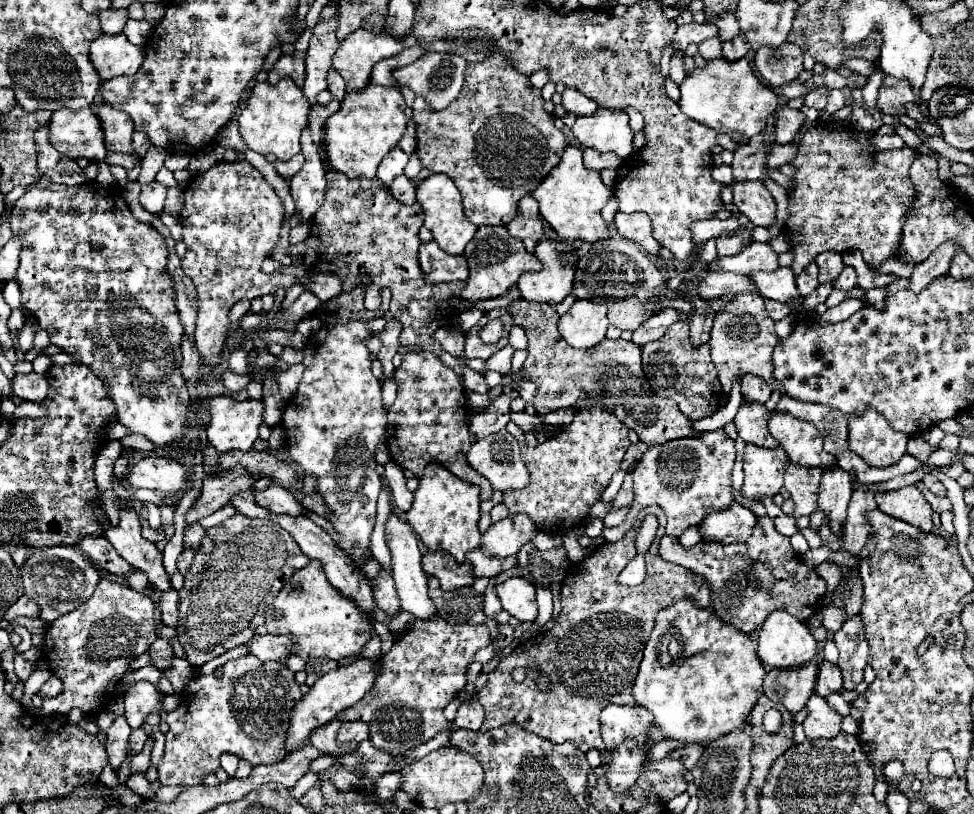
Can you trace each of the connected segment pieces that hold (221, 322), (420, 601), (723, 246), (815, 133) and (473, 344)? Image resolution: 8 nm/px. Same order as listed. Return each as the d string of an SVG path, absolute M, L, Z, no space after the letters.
M246 160L218 162L210 170L194 176L184 190L180 224L184 228L182 240L186 244L186 256L182 260L182 270L194 282L198 292L194 340L206 364L218 366L222 360L230 325L228 313L236 302L266 296L278 288L290 290L294 284L302 284L322 302L340 294L340 280L330 272L308 274L304 278L262 272L262 262L270 256L272 248L280 240L282 222L284 204L280 196Z
M392 512L390 520L386 522L386 538L388 538L390 554L392 554L392 578L396 582L396 592L398 592L402 610L410 612L418 620L432 620L436 616L436 608L428 596L428 576L422 570L420 548L418 548L418 540L414 536L414 530L410 528L410 524L400 522L400 518Z
M746 230L742 234L738 234L738 236L720 236L720 238L716 238L716 246L718 246L718 254L720 256L738 254L750 242L752 240L750 240L750 234Z
M824 122L802 134L792 166L796 166L794 190L788 194L786 236L794 256L792 270L778 268L774 272L752 272L750 280L762 298L790 302L802 300L796 278L814 258L826 250L846 252L860 250L868 266L878 268L900 250L902 228L914 204L916 188L910 180L910 164L916 152L908 146L898 150L878 150L872 142L874 132L854 128L850 122Z
M472 328L466 334L466 356L468 358L490 358L496 352L496 344L484 346L478 342L478 330Z

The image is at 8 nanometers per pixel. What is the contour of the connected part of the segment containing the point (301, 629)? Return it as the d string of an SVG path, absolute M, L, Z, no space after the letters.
M310 560L310 564L298 570L278 592L270 608L266 610L266 630L270 634L290 636L292 654L298 654L302 660L312 658L330 658L342 660L362 652L366 642L374 636L374 622L366 620L358 608L354 608L354 600L346 600L322 572L322 562Z

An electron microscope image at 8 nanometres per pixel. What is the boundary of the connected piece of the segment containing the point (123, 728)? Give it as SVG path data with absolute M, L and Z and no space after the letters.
M116 716L112 728L106 734L106 754L114 770L118 770L126 758L126 744L130 734L132 734L132 728L128 726L126 716Z

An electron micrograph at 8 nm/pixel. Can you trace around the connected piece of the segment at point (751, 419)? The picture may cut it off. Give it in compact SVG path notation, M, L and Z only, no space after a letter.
M758 402L742 404L734 418L740 438L746 444L754 444L754 446L762 446L762 448L778 448L778 442L772 438L772 434L768 432L768 426L766 426L770 416L772 414Z

